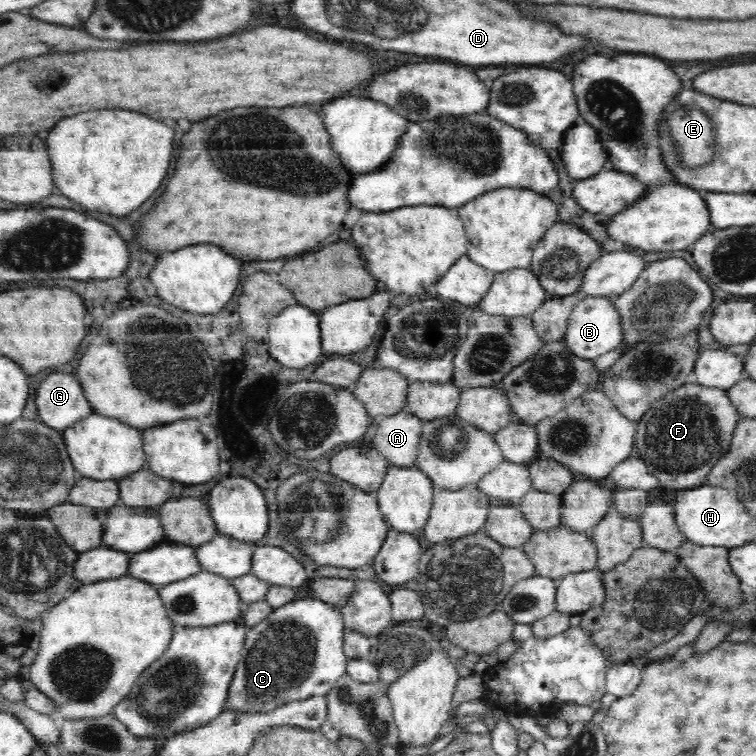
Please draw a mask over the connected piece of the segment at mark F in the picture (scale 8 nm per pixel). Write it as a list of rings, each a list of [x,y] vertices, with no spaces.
[[[686,383],[659,398],[651,404],[637,424],[635,455],[639,456],[650,469],[652,476],[659,480],[659,486],[666,491],[690,489],[706,484],[706,478],[712,467],[726,452],[732,440],[732,434],[742,419],[732,406],[726,389],[702,387],[698,383]]]

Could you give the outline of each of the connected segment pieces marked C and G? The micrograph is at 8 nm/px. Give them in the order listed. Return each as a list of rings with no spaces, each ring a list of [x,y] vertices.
[[[314,597],[294,599],[273,609],[266,620],[247,630],[241,659],[228,690],[228,702],[223,708],[235,709],[236,712],[268,712],[288,701],[328,695],[337,680],[347,674],[347,662],[350,659],[343,650],[345,628],[339,609]]]
[[[52,374],[42,384],[39,382],[35,403],[38,420],[58,430],[71,427],[94,412],[72,374]]]

